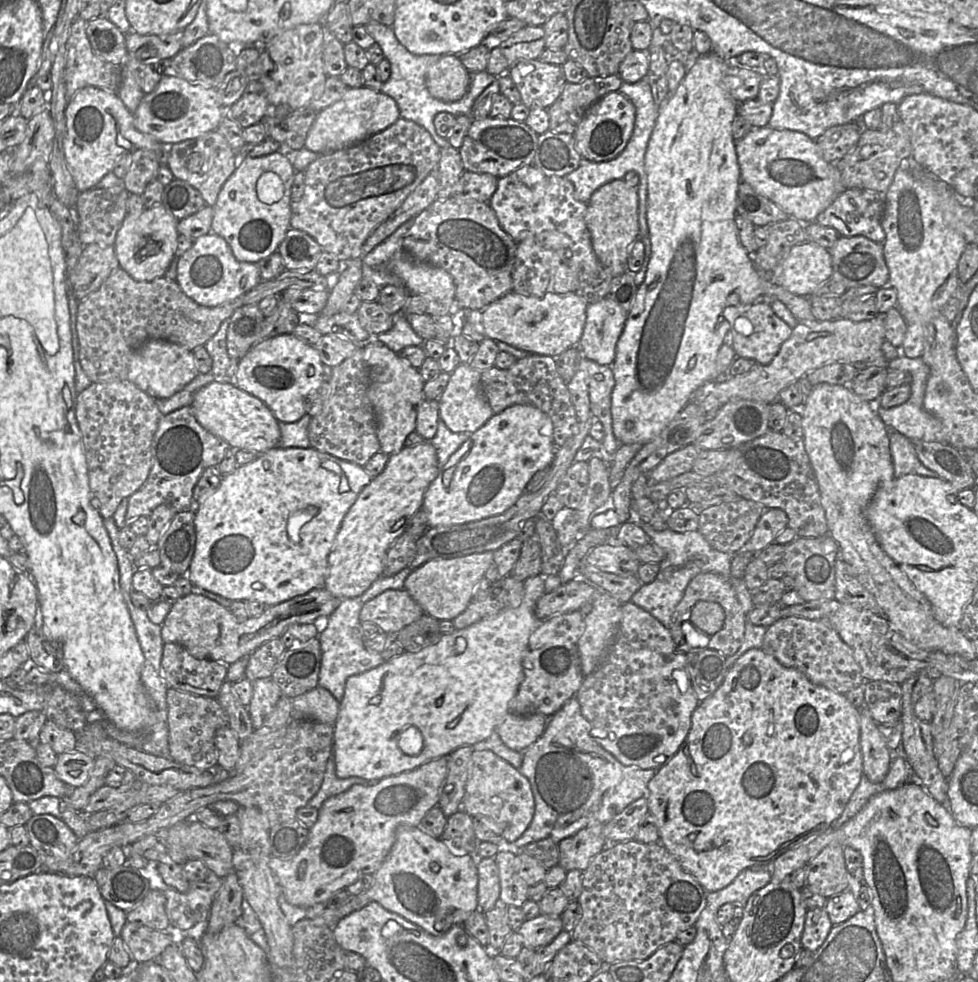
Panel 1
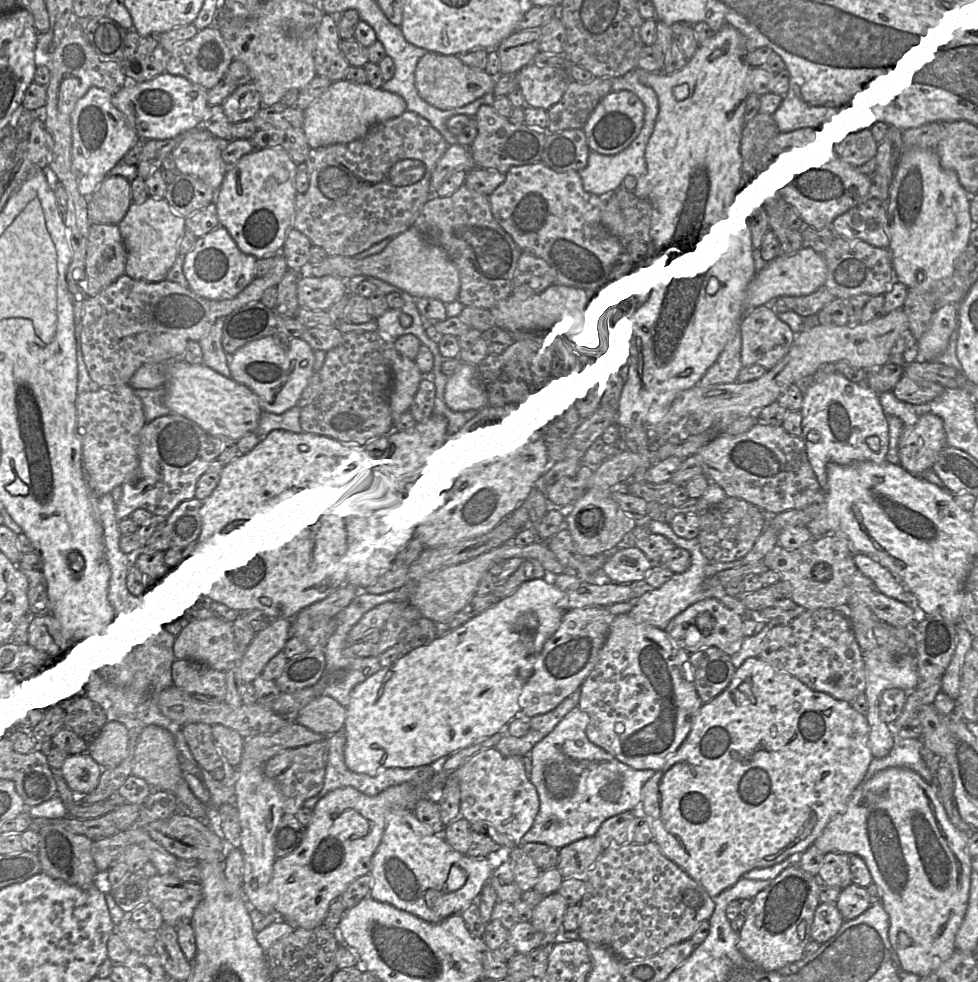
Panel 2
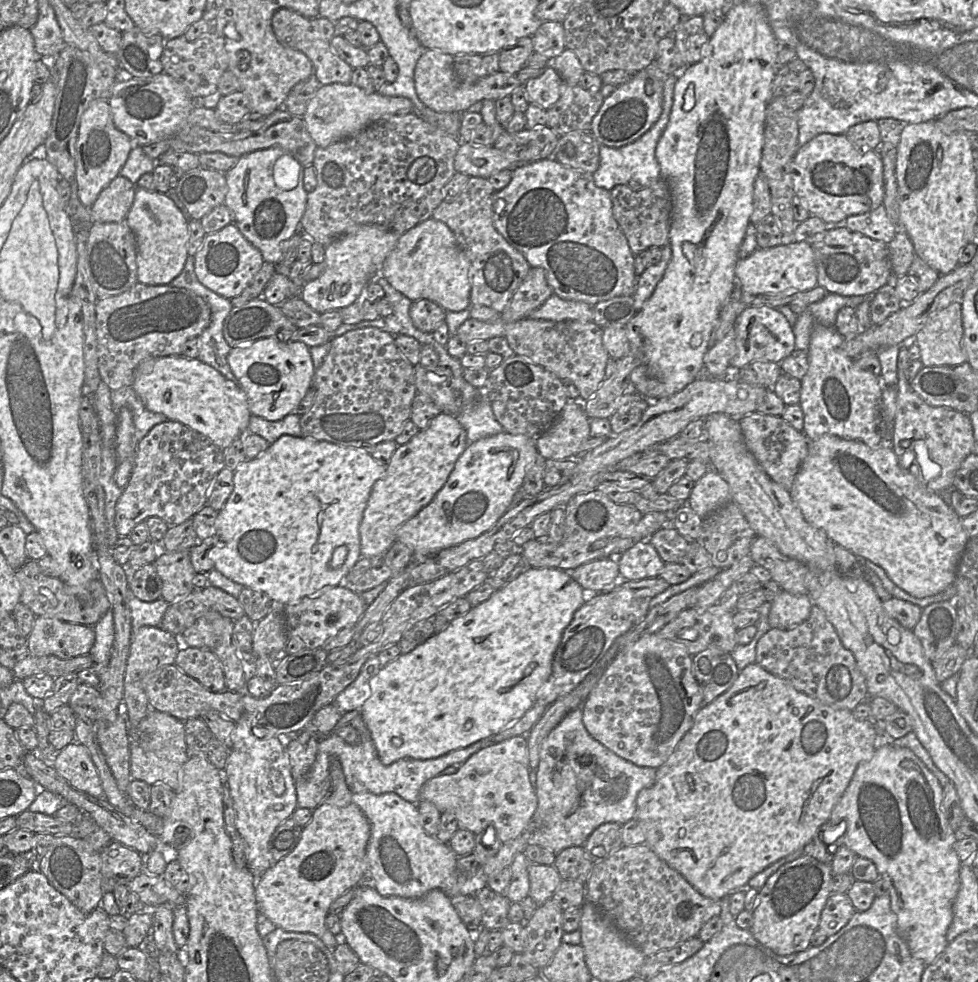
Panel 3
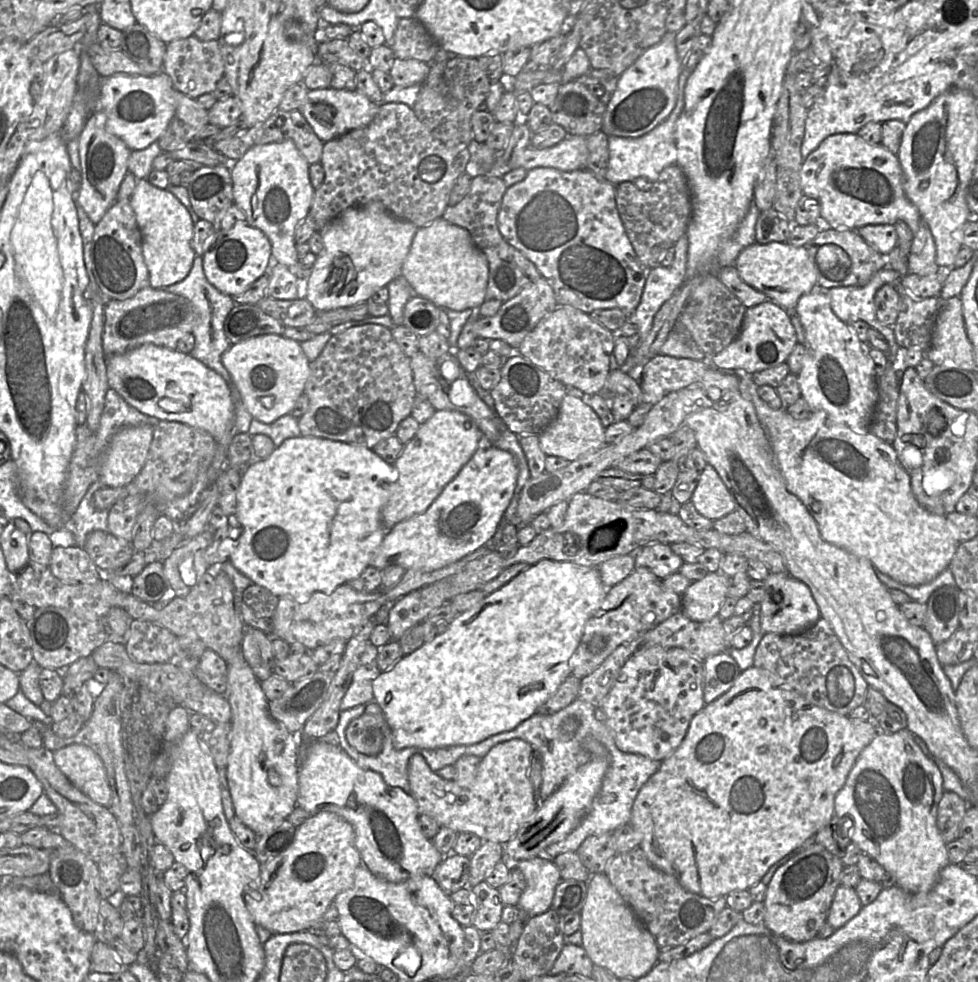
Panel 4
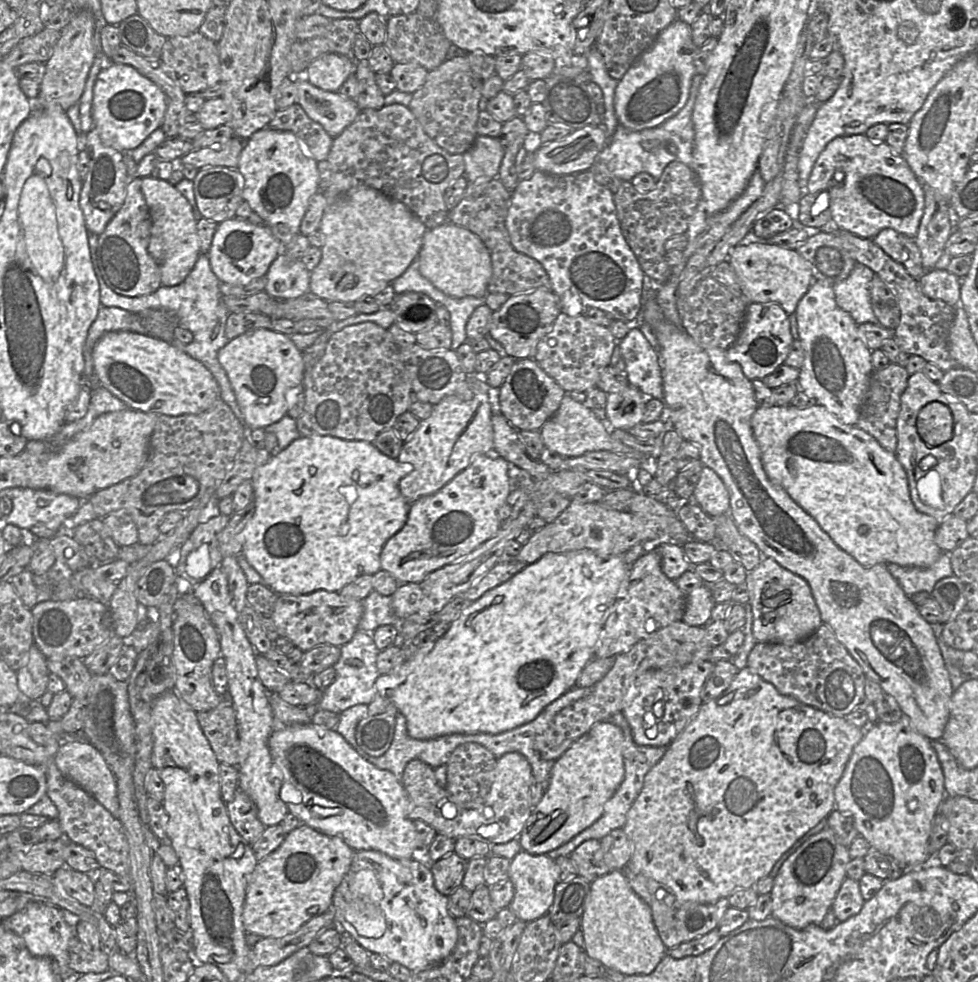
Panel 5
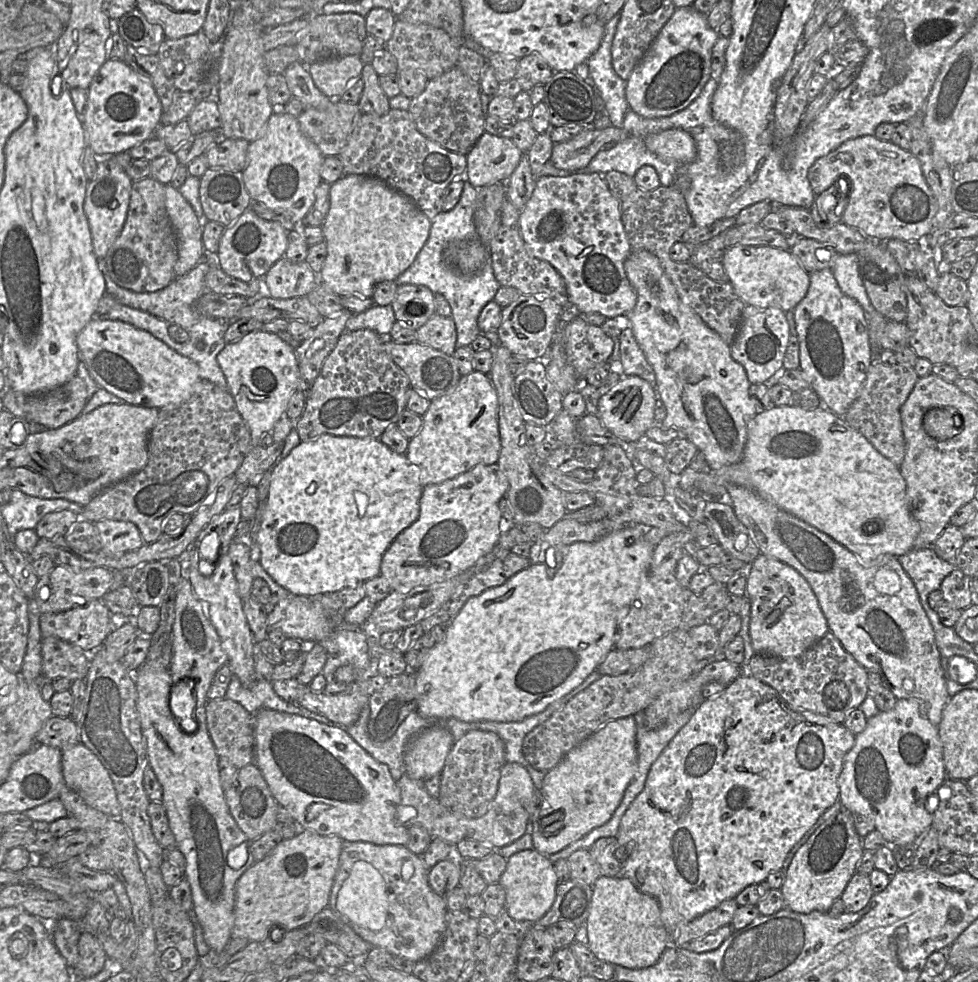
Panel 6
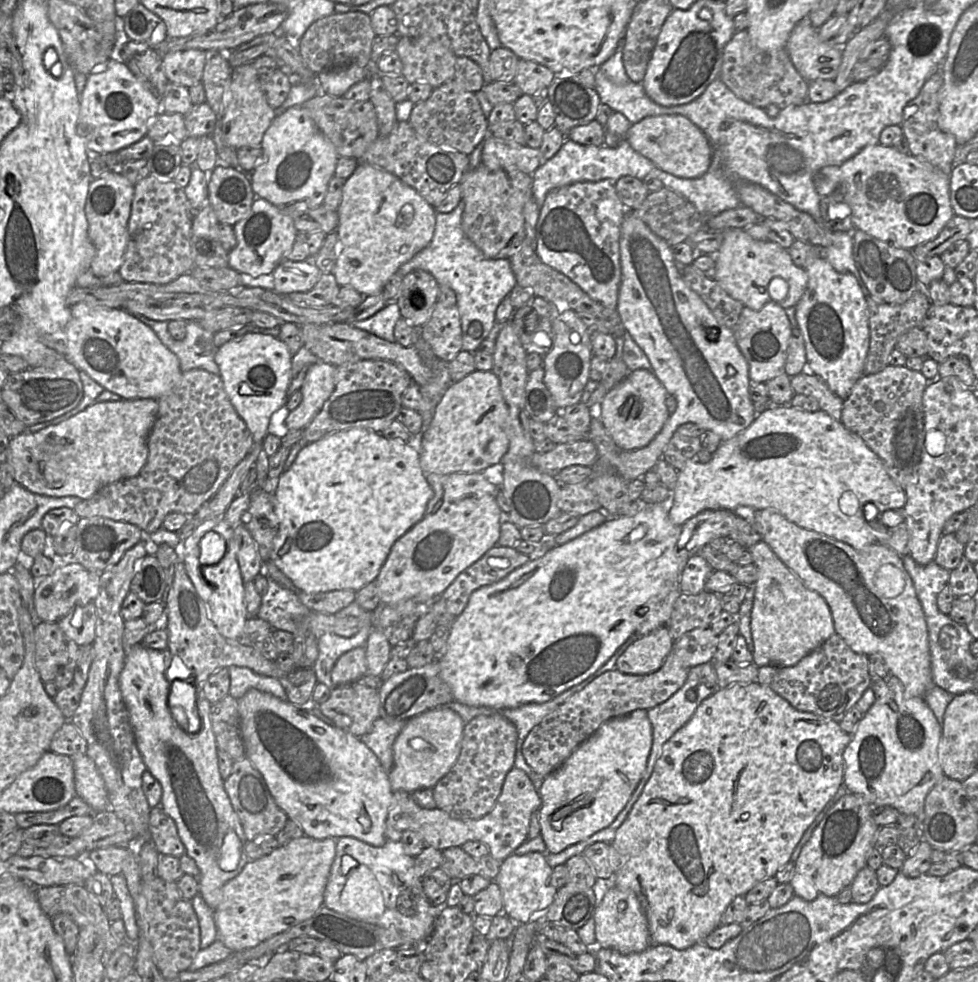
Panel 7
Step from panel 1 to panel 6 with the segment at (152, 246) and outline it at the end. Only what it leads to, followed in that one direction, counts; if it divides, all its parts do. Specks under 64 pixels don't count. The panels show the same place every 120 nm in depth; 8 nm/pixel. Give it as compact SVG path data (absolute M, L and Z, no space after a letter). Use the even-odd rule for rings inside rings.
M171 184L165 185L165 204L178 245L178 259L174 273L175 277L181 277L205 259L205 248L202 243L205 222L198 220L190 203L180 190Z

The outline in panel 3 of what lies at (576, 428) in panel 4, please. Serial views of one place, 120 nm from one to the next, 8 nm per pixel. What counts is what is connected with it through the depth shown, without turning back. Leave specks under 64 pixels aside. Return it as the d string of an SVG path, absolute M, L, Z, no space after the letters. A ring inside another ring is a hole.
M581 397L569 399L557 420L535 438L538 453L545 459L565 460L580 453L580 446L590 438L590 419Z

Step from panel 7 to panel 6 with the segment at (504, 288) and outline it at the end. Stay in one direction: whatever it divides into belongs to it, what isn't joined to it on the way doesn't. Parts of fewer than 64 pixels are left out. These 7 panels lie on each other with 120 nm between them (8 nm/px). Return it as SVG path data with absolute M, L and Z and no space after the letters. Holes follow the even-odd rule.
M465 179L459 202L451 210L442 211L432 219L426 243L410 267L395 280L398 286L404 284L427 286L434 293L442 294L447 299L456 326L456 349L470 346L481 333L477 325L479 314L487 303L493 301L498 289L501 287L494 276L490 253L489 260L477 273L472 275L460 273L448 260L448 250L451 246L463 241L479 239L473 220L476 198L477 189Z

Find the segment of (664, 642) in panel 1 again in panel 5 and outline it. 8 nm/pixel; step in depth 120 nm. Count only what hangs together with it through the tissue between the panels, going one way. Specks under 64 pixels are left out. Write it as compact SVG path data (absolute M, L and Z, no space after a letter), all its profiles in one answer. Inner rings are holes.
M703 661L683 667L648 670L635 679L629 687L621 713L626 718L635 744L639 746L668 747L685 729L700 710L701 692L714 663ZM652 713L656 725L647 727L646 715Z

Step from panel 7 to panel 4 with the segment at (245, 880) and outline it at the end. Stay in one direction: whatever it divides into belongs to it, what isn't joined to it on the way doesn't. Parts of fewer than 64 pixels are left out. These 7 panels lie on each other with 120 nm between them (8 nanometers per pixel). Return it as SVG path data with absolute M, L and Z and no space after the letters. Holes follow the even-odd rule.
M321 811L297 827L293 842L286 850L261 864L258 882L244 893L244 901L255 925L266 928L272 934L310 930L319 923L335 897L352 887L355 872L361 865L354 827L334 812Z

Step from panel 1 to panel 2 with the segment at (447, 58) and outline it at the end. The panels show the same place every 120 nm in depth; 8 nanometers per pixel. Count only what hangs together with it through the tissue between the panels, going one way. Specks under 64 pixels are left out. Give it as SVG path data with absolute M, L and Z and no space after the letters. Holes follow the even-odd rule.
M427 52L415 70L415 85L420 97L440 110L463 107L478 98L493 94L496 77L485 70L465 65L460 56Z

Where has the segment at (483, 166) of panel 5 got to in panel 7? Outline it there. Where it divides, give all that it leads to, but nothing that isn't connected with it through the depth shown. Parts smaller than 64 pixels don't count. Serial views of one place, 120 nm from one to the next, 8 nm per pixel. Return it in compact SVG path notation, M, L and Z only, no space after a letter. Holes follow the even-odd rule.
M489 134L483 141L481 164L492 171L518 169L532 175L544 163L538 148L510 145Z

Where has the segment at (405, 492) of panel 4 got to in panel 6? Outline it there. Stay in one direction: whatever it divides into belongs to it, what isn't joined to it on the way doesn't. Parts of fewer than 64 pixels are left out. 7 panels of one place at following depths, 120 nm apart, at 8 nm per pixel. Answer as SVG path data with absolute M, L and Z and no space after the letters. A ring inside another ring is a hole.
M474 370L462 376L453 390L432 399L422 420L420 431L409 439L405 453L418 467L422 486L451 479L477 464L497 463L501 450L498 398L489 375Z

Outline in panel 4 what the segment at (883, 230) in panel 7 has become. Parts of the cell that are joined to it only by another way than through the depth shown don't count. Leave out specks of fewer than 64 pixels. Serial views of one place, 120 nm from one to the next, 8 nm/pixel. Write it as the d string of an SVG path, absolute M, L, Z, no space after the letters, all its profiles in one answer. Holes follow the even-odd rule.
M838 133L827 137L803 161L800 170L800 186L803 195L815 199L820 206L822 229L855 230L866 225L905 222L913 235L917 233L921 216L918 209L906 197L903 190L903 172L897 155L892 154L882 144L872 145L857 133Z

